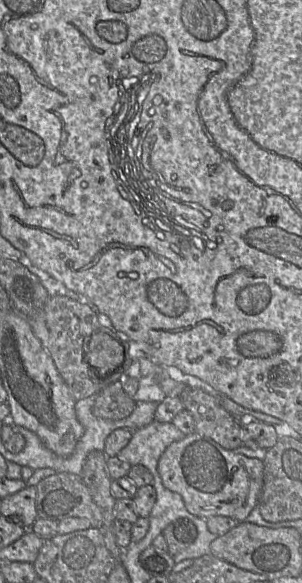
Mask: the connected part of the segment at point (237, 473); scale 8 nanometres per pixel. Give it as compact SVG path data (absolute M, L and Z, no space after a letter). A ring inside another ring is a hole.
M191 433L173 442L158 460L157 471L165 488L183 498L186 509L192 515L207 519L226 516L242 522L257 505L263 485L263 461L225 449L209 437Z

